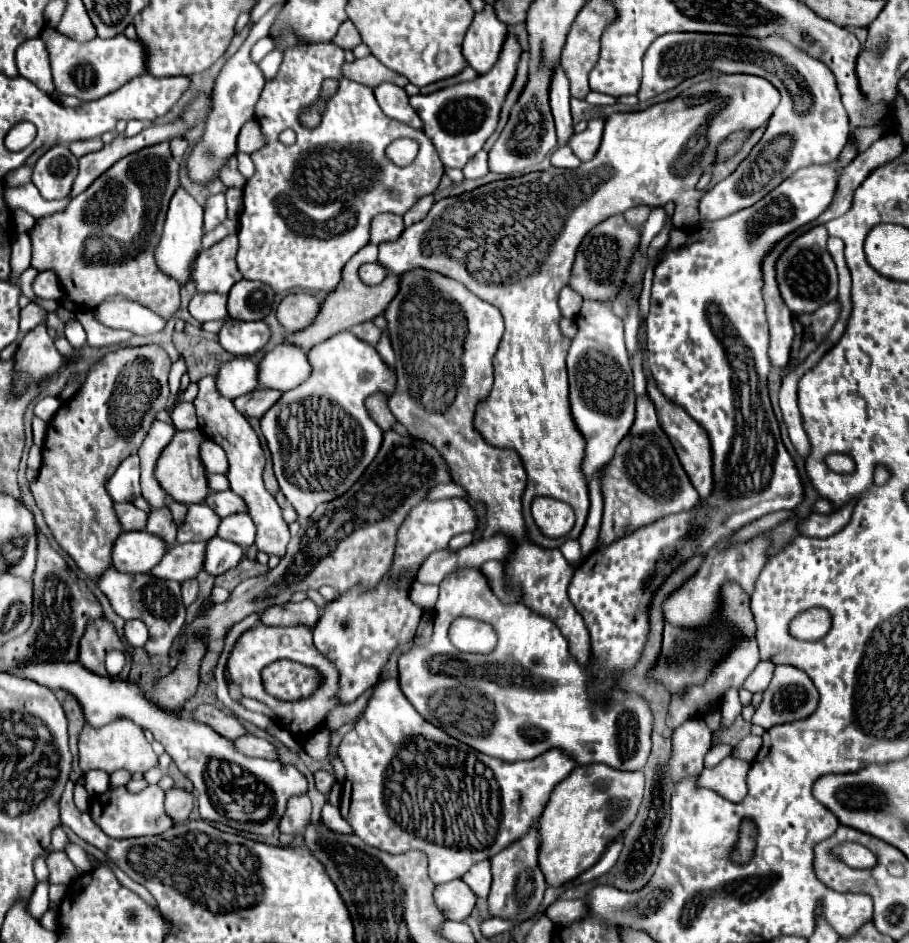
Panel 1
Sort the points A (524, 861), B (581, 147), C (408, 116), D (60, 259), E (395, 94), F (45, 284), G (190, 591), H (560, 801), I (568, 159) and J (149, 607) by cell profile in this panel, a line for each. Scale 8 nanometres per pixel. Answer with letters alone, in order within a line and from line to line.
A
B
C E
D
F
G
H
I
J

